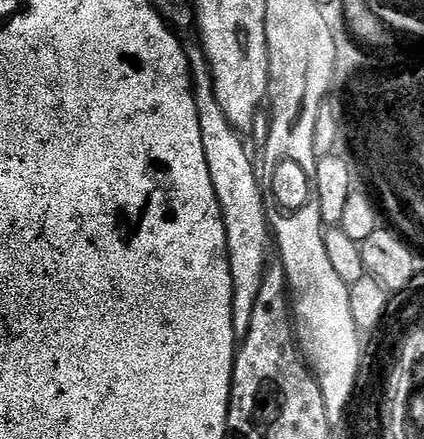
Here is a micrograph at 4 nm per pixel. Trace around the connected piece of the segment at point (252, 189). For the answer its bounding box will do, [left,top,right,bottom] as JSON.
[186,42,270,338]

